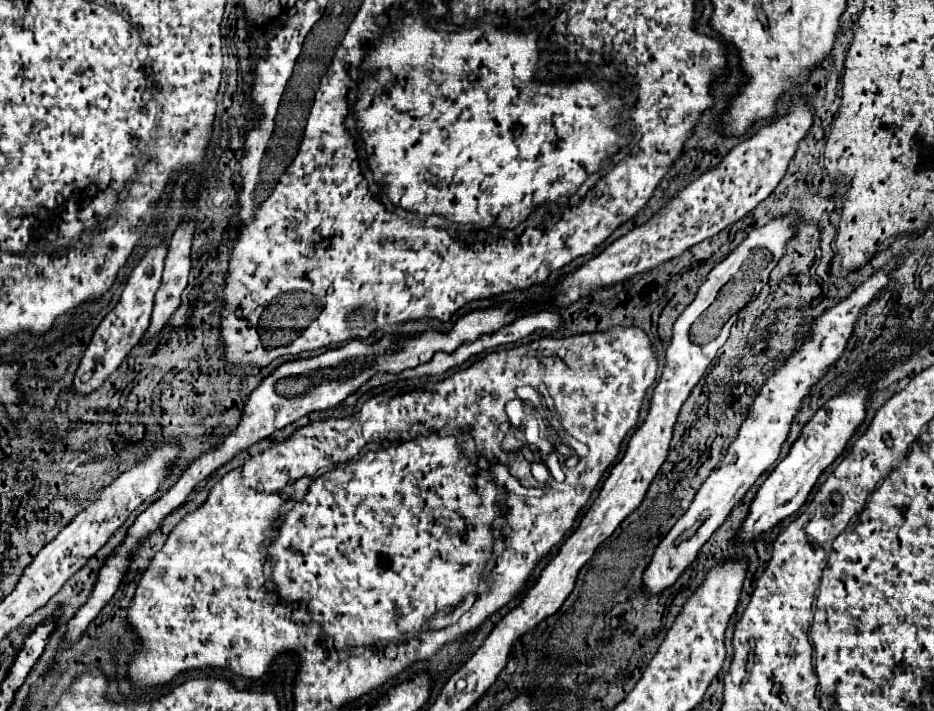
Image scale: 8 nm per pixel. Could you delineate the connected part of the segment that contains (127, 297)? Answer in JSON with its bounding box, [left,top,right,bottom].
[74,242,168,394]

